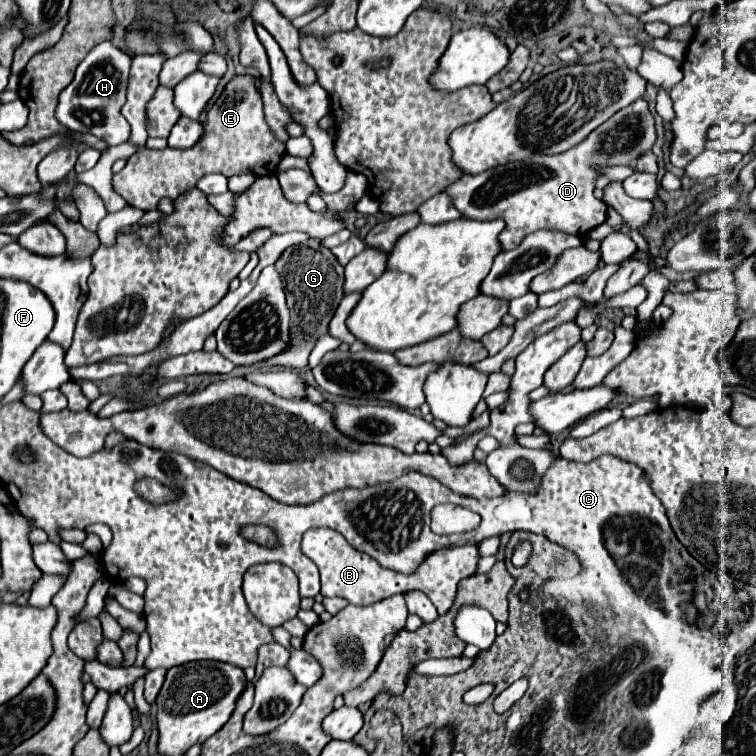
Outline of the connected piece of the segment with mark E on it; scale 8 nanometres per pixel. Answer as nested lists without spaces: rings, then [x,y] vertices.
[[[237,74],[233,80],[227,82],[215,104],[209,106],[205,132],[199,144],[195,144],[195,148],[137,150],[127,160],[127,166],[113,176],[113,188],[125,198],[129,206],[135,204],[135,208],[147,212],[155,210],[157,202],[163,196],[175,200],[175,196],[183,194],[185,190],[191,190],[203,176],[213,172],[219,172],[227,178],[245,172],[253,172],[255,176],[273,174],[283,154],[285,144],[275,140],[275,136],[271,136],[271,130],[263,120],[263,100],[259,88],[255,86],[255,78],[251,74]]]

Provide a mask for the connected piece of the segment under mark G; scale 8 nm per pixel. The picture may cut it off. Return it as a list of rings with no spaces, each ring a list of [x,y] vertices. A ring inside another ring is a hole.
[[[309,240],[309,242],[303,242],[299,246],[289,246],[281,258],[275,262],[275,268],[285,284],[285,294],[287,294],[287,306],[291,310],[291,342],[289,346],[279,352],[277,356],[273,358],[267,358],[267,360],[261,360],[261,362],[255,362],[255,364],[249,364],[249,368],[267,368],[267,366],[287,366],[287,368],[295,368],[295,370],[303,370],[307,368],[307,358],[313,350],[313,346],[317,344],[319,338],[323,338],[329,330],[329,320],[333,318],[341,298],[343,298],[343,266],[339,264],[339,260],[335,260],[333,252],[329,248],[325,248],[319,240]]]

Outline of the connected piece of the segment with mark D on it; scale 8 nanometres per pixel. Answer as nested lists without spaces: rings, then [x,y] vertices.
[[[643,98],[635,100],[627,108],[615,112],[607,122],[603,122],[599,128],[595,128],[581,144],[575,148],[561,152],[561,154],[551,154],[551,156],[533,156],[529,160],[521,160],[515,164],[505,164],[491,168],[487,172],[475,174],[475,176],[463,176],[449,184],[443,192],[451,198],[453,206],[461,212],[463,218],[469,220],[493,220],[501,218],[505,220],[505,230],[499,234],[501,250],[513,250],[521,244],[521,240],[537,230],[559,230],[575,236],[585,236],[589,230],[595,226],[603,224],[607,218],[607,204],[599,198],[595,198],[595,178],[597,172],[591,168],[591,164],[619,164],[619,166],[629,166],[635,164],[635,160],[643,154],[649,152],[655,142],[655,126],[653,126],[653,116],[647,108],[647,102]]]

